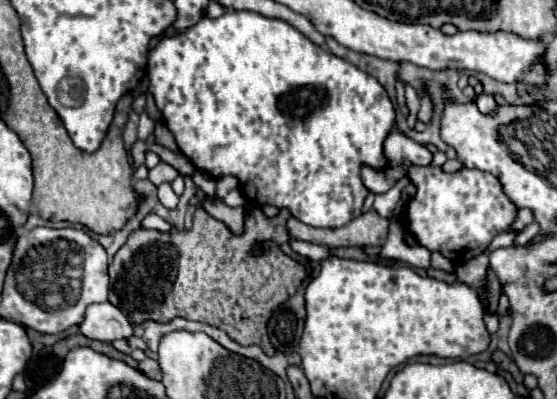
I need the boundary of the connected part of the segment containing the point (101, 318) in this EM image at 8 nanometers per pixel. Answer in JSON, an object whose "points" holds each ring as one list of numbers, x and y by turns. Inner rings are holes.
{"points":[[93,303,87,307,85,321,81,323,81,333,89,339,111,343,115,339,125,339,133,335,131,321,119,311,119,307,107,303]]}

